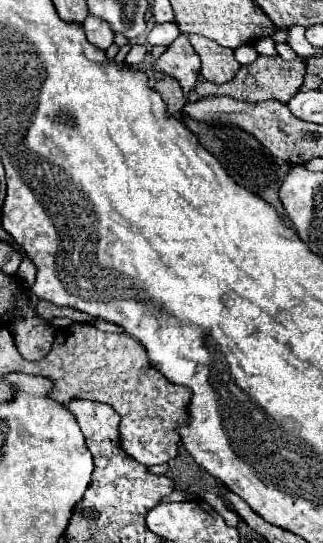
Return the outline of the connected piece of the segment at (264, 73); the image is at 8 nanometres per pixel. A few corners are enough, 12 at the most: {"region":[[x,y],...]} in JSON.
{"region":[[260,55],[224,85],[200,83],[198,97],[288,103],[306,73],[304,59]]}

